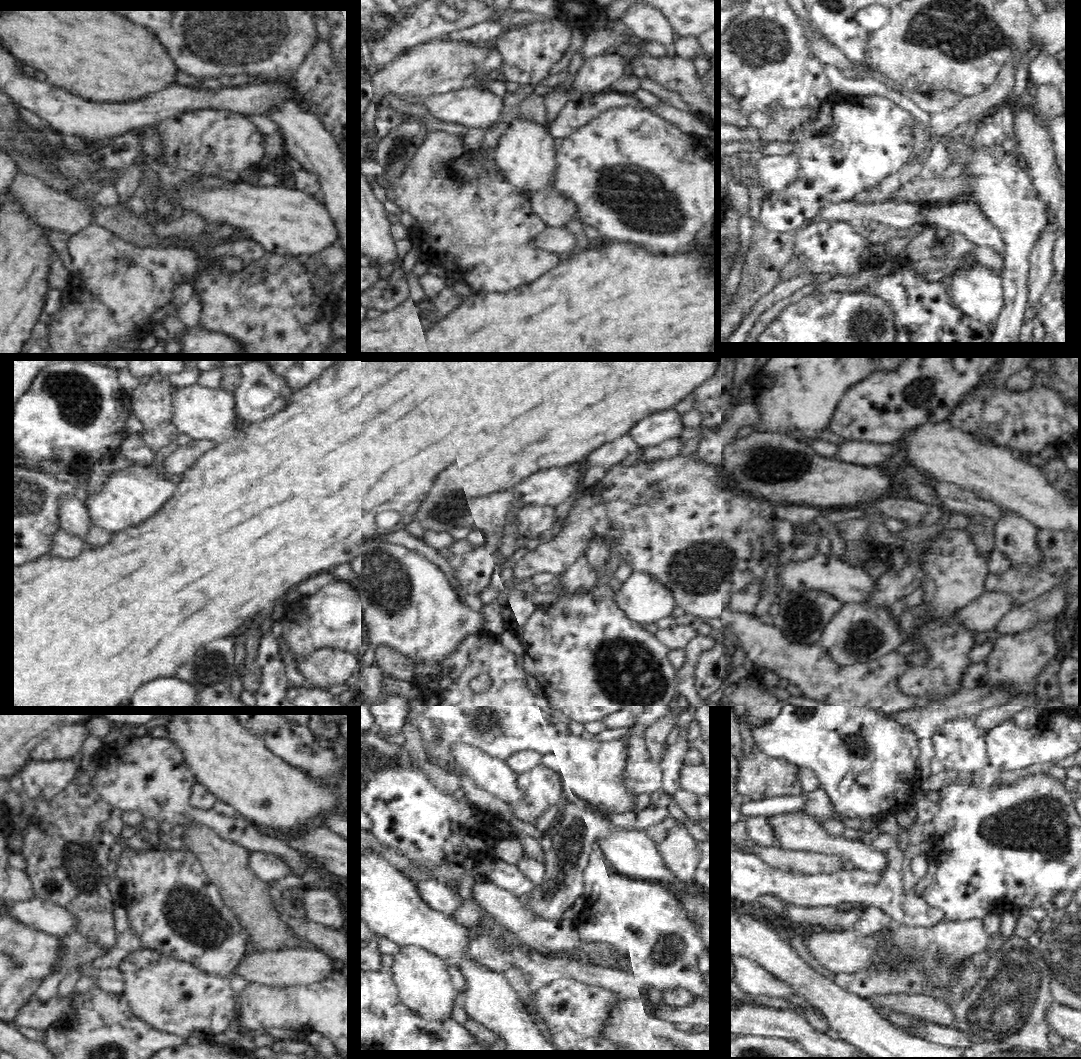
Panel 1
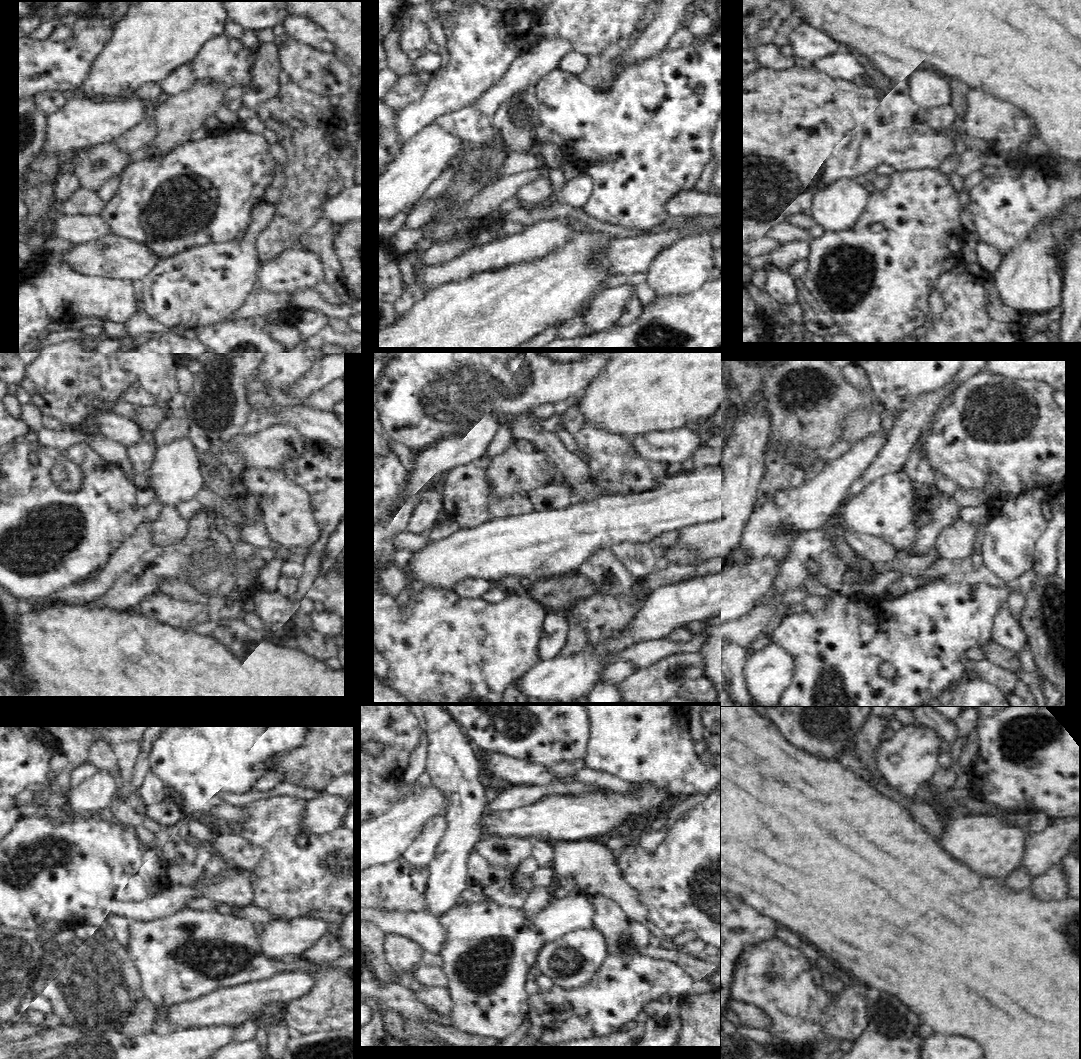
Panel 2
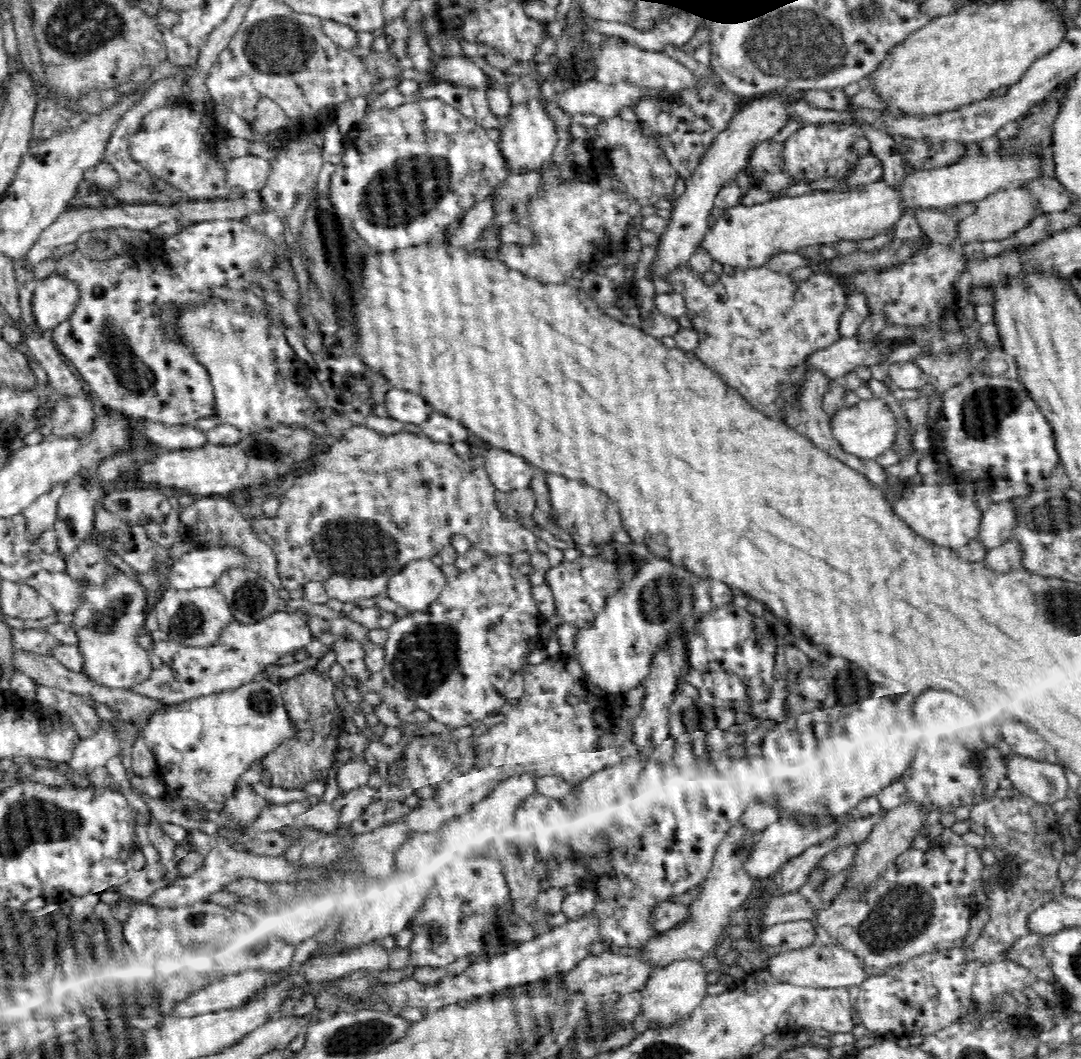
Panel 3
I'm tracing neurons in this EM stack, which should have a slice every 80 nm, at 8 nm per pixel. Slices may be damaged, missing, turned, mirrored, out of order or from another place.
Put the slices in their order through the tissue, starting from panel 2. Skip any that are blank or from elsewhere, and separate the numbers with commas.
2, 3, 1

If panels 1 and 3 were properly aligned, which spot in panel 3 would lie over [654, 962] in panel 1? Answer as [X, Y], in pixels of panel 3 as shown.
[448, 945]

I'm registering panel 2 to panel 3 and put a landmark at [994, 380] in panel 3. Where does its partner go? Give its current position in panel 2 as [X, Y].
[1031, 712]

